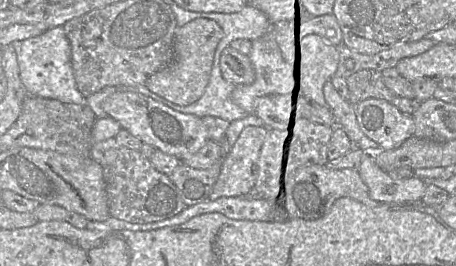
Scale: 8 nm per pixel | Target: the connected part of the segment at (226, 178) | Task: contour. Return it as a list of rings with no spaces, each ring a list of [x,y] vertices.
[[[249,125],[243,128],[222,159],[220,174],[209,200],[249,196],[255,185],[259,151],[266,131],[264,126]]]

